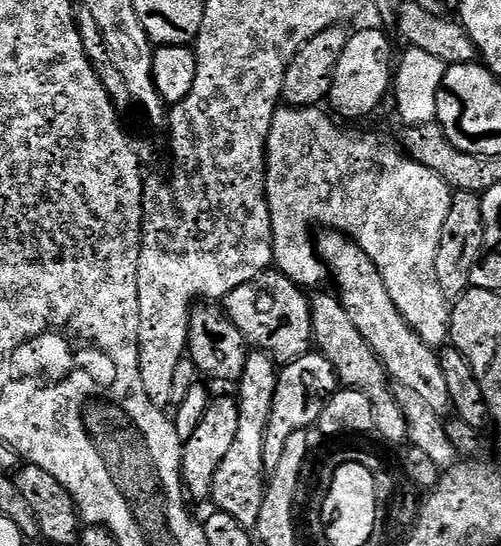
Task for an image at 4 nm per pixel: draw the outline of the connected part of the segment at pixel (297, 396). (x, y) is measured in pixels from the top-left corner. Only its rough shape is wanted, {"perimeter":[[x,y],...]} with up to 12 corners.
{"perimeter":[[309,352],[279,367],[262,444],[265,471],[286,440],[320,421],[338,389],[334,364]]}

